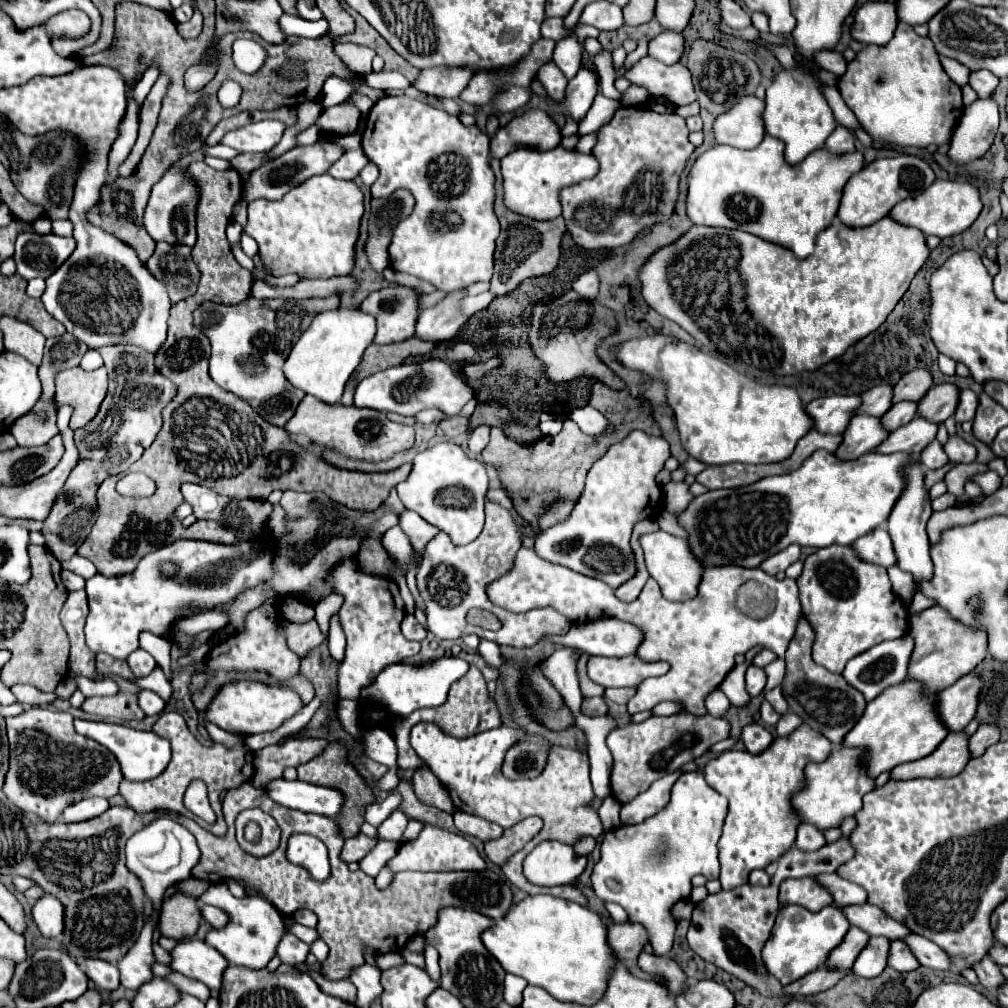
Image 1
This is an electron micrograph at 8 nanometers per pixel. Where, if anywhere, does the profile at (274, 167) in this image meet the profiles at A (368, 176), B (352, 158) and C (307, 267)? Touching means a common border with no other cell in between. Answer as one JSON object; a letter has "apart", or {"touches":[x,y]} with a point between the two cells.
{"A":"apart","B":{"touches":[334,161]},"C":{"touches":[288,191]}}

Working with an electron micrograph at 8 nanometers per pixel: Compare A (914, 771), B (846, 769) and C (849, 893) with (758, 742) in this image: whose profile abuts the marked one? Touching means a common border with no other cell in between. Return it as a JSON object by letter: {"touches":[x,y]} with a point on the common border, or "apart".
{"A":"apart","B":"apart","C":"apart"}

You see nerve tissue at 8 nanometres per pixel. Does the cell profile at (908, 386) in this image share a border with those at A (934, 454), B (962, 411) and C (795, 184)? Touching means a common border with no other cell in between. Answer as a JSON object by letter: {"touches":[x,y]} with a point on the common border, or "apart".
{"A":"apart","B":"apart","C":"apart"}

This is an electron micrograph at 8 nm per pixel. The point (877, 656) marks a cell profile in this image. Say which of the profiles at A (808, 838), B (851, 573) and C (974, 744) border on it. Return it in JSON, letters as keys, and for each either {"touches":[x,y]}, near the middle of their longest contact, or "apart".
{"A":"apart","B":{"touches":[870,647]},"C":"apart"}

